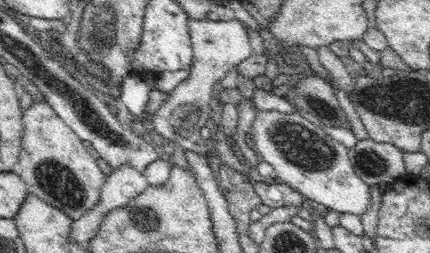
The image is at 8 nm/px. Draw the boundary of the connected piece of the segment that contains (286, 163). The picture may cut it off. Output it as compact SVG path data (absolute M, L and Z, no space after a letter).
M259 111L252 122L252 148L260 160L270 163L282 183L298 190L306 199L322 204L326 210L363 215L370 205L370 186L358 176L348 149L298 111L283 113Z

